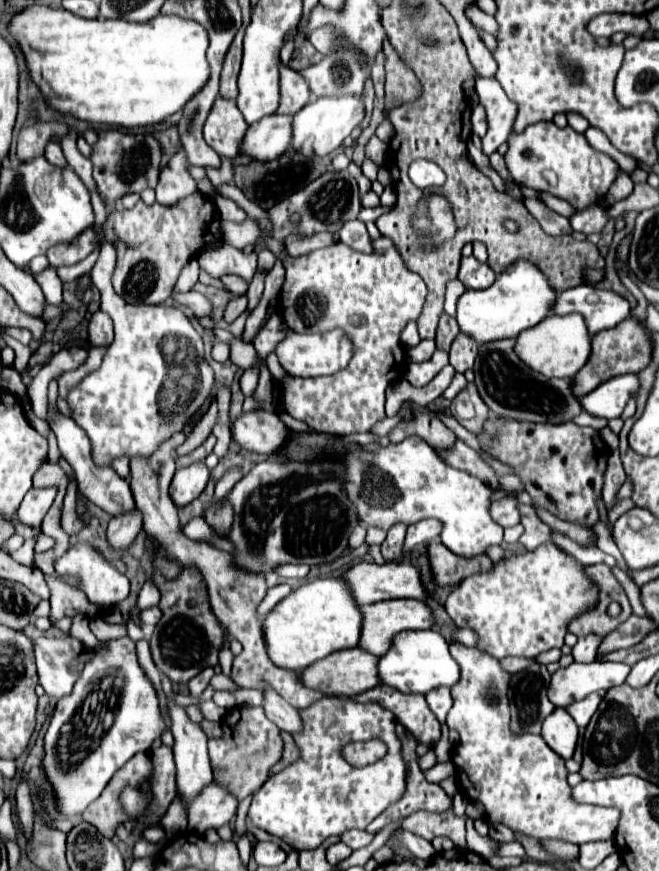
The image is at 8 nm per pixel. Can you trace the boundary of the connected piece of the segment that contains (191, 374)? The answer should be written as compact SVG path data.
M104 244L90 274L96 274L96 286L102 292L102 310L114 320L114 342L110 344L102 366L82 378L68 390L66 402L72 410L70 418L88 434L92 444L92 458L96 466L110 466L116 458L150 458L158 446L172 438L172 434L184 432L184 426L210 402L216 386L216 374L204 356L204 340L192 326L186 312L168 306L140 306L128 304L110 286L110 274L116 264L112 244Z

